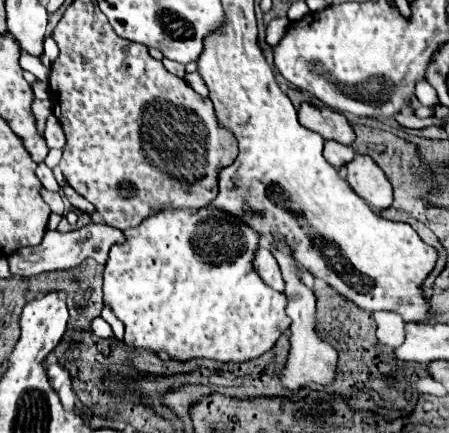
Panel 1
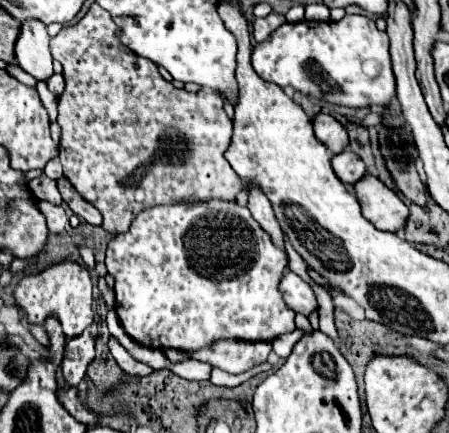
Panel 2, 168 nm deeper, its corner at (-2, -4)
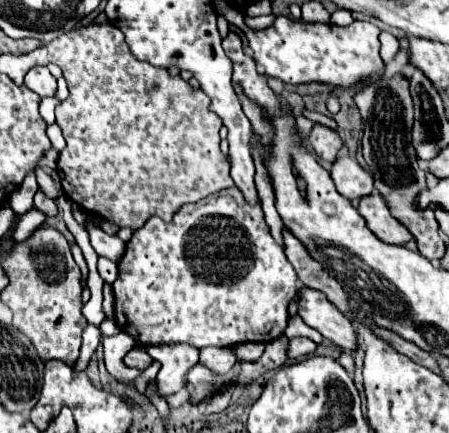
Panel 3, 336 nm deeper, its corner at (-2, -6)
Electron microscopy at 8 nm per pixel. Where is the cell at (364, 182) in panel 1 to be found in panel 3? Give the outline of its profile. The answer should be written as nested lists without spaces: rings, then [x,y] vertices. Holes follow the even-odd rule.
[[[378,193],[362,197],[358,213],[364,217],[368,229],[388,245],[406,245],[412,239],[410,231],[390,215],[388,205]]]

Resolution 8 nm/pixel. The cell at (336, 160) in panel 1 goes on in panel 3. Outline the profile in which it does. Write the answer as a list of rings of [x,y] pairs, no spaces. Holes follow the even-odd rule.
[[[340,157],[332,163],[332,171],[330,177],[338,189],[340,195],[344,195],[346,199],[362,199],[366,195],[372,193],[374,189],[374,179],[370,175],[370,171],[362,169],[356,159],[352,157]]]

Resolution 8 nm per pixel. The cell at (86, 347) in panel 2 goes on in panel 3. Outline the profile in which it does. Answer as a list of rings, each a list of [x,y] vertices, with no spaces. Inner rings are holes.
[[[86,325],[86,331],[82,333],[80,357],[78,357],[78,361],[76,361],[76,365],[72,369],[74,371],[84,371],[88,367],[88,361],[90,361],[90,357],[96,351],[98,345],[100,345],[100,329],[94,327],[94,325]]]

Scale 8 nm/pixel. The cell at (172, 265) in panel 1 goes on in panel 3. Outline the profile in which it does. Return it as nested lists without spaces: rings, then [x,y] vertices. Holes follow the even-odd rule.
[[[238,187],[232,189],[224,189],[220,191],[216,197],[212,197],[210,201],[204,203],[196,203],[196,205],[184,205],[182,211],[178,211],[174,215],[174,219],[170,223],[164,223],[160,217],[152,217],[146,221],[146,225],[142,229],[138,229],[134,233],[134,237],[126,243],[126,251],[122,255],[122,259],[118,261],[118,279],[114,281],[112,289],[114,289],[114,319],[116,325],[132,335],[138,343],[144,345],[154,345],[154,343],[188,343],[192,347],[208,347],[208,345],[216,345],[216,347],[234,347],[238,343],[268,343],[278,339],[288,323],[288,303],[290,299],[296,295],[300,283],[298,277],[294,275],[294,267],[290,267],[284,249],[272,239],[272,235],[268,233],[268,225],[264,223],[264,215],[260,207],[250,207],[250,203],[246,203],[242,191],[238,191]]]

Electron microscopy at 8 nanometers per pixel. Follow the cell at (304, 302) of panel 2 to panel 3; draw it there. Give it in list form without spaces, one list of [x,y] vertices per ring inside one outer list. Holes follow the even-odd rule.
[[[302,287],[298,293],[298,315],[308,327],[320,331],[324,339],[332,341],[342,351],[350,353],[358,349],[358,335],[354,331],[354,325],[350,325],[348,317],[340,313],[326,299],[326,295],[308,287]]]

